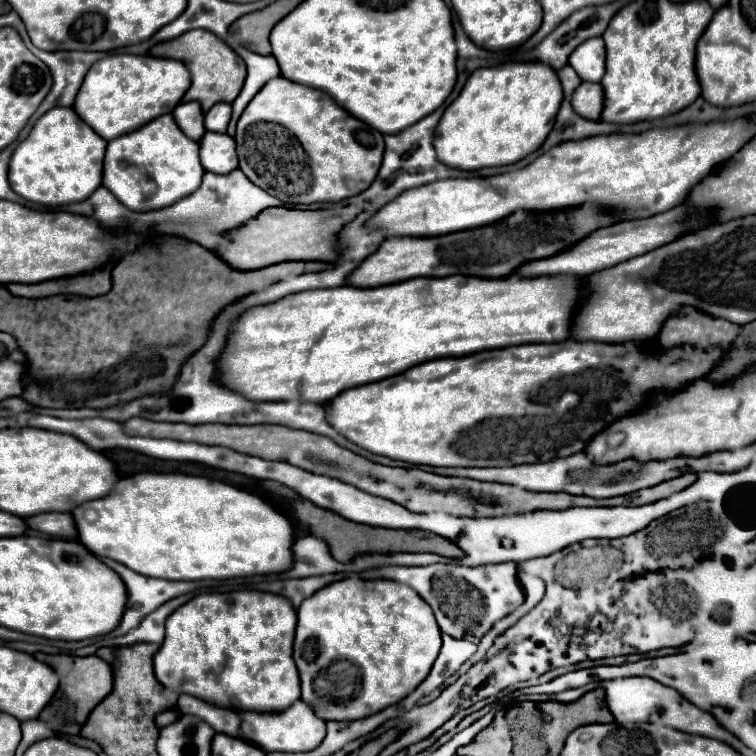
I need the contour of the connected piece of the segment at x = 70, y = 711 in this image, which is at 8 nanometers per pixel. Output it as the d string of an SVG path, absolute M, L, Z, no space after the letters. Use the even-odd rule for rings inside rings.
M37 654L37 658L45 664L49 664L59 674L59 688L57 694L51 698L51 702L43 708L39 714L39 720L45 722L55 734L79 734L81 726L85 724L89 712L111 692L113 688L113 674L111 666L97 658L97 656L85 656L85 658L73 658L65 654L47 656ZM77 724L77 726L73 726Z

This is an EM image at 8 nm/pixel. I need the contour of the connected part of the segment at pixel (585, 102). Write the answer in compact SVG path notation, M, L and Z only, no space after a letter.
M581 84L575 88L571 96L573 110L587 118L587 120L599 120L599 112L603 108L603 88L601 84Z

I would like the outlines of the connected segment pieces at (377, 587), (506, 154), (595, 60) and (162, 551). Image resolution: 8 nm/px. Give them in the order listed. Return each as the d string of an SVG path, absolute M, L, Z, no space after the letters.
M391 580L335 582L303 600L297 618L293 660L301 676L301 700L325 722L361 720L401 702L427 678L441 648L441 632L431 606L413 588Z
M511 62L497 68L475 70L467 78L467 84L463 86L461 94L445 108L435 128L433 146L437 150L439 162L459 170L481 170L481 168L507 166L507 164L519 162L521 158L541 148L543 140L553 128L555 112L559 110L559 100L563 100L561 96L563 96L563 90L559 88L559 78L545 64Z
M603 38L587 40L573 54L569 64L575 68L583 82L599 82L605 72L605 44Z
M135 474L129 478L123 478L117 486L117 490L111 496L105 496L103 500L93 500L91 504L83 504L83 508L75 508L75 520L79 520L79 540L97 556L113 558L121 564L127 564L131 570L153 576L153 578L165 578L165 580L225 580L225 578L243 578L243 576L255 576L255 574L279 574L293 568L293 542L295 532L293 524L271 504L261 500L255 494L249 494L245 490L239 490L231 484L211 480L205 476L187 476L187 474Z

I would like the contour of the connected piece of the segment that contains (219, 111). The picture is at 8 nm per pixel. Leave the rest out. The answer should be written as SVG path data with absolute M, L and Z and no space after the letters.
M215 104L207 114L205 114L205 128L209 132L225 132L227 124L231 118L231 104Z

